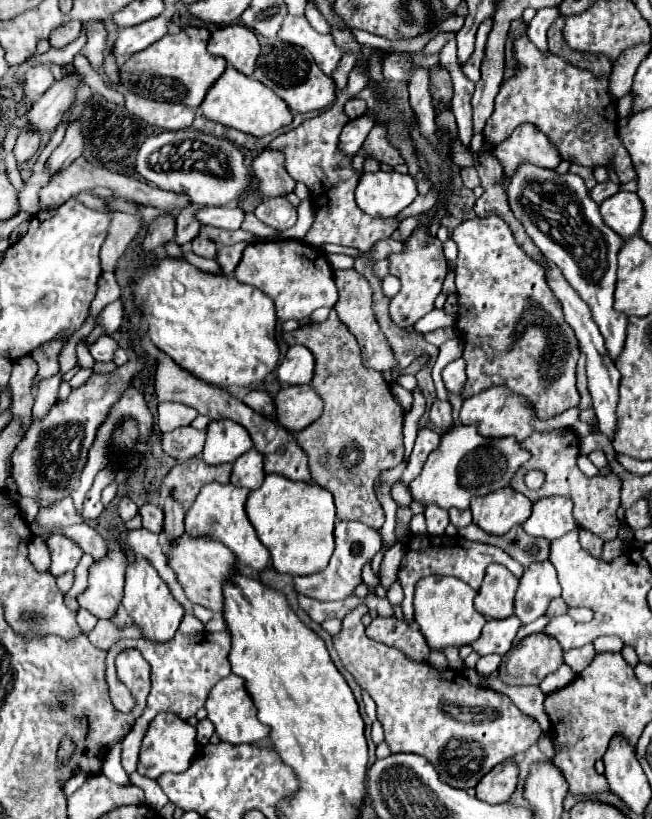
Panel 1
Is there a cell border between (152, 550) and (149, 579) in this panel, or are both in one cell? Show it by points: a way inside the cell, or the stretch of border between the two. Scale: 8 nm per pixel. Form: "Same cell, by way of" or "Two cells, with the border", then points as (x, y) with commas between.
Two cells, with the border (135, 558), (143, 557), (146, 558), (146, 561), (151, 562), (159, 576), (168, 584), (168, 589), (171, 589), (176, 601), (183, 605), (186, 613)

